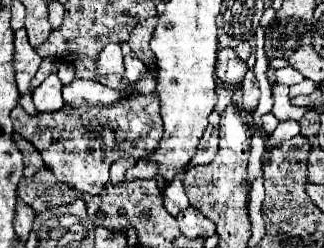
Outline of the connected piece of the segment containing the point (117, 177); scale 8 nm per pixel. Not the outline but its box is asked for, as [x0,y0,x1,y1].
[111,160,135,184]

